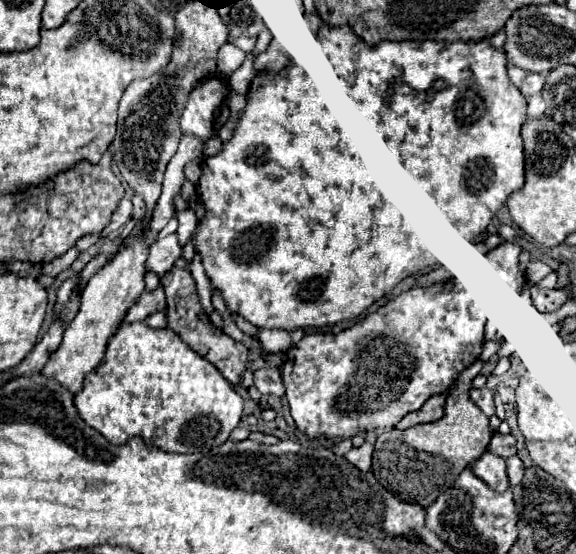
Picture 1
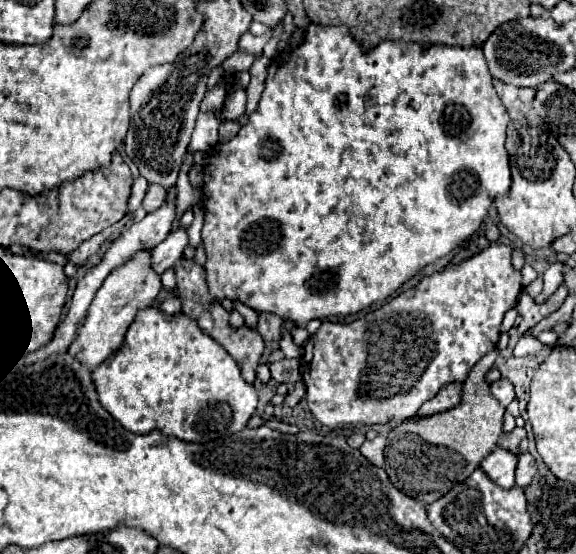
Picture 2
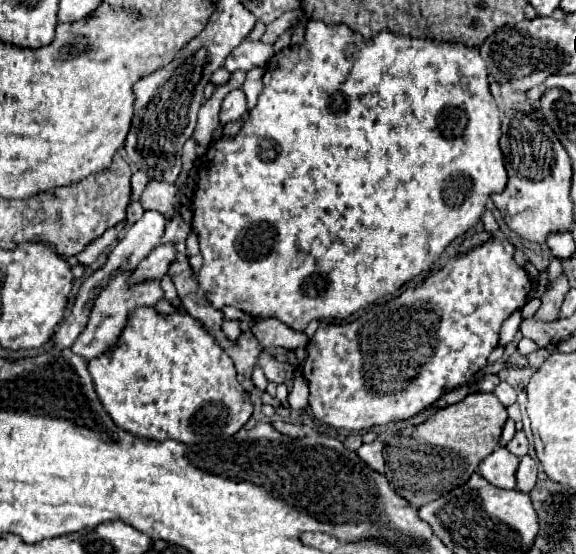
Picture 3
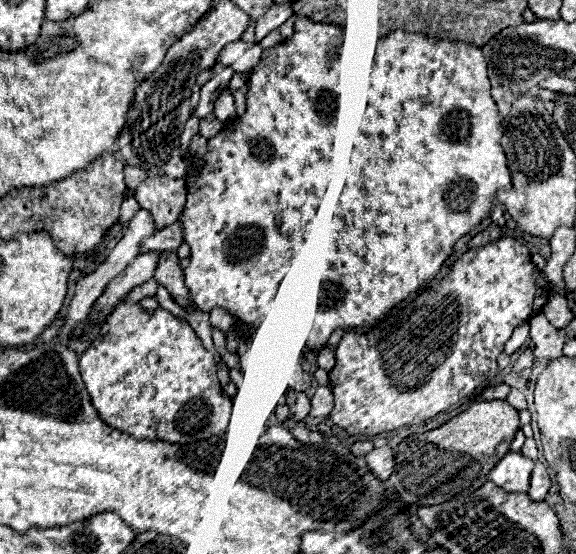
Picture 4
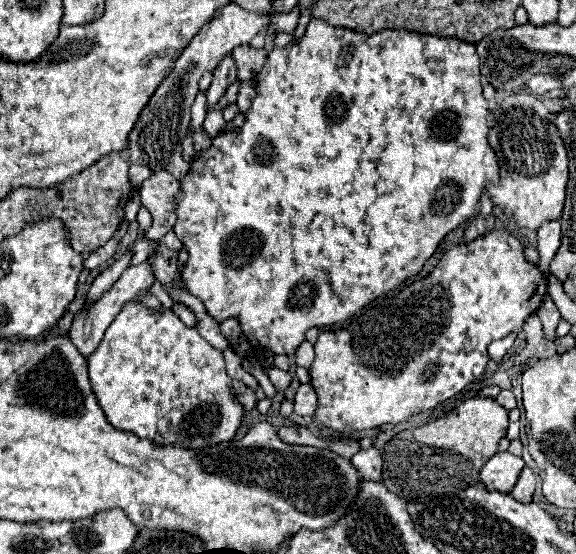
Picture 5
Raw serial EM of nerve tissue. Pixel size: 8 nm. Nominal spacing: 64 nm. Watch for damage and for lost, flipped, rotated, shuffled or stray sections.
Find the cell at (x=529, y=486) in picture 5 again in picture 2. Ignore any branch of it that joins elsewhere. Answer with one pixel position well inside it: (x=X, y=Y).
(x=527, y=467)

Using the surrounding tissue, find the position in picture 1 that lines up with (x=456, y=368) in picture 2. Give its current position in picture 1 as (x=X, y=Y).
(x=440, y=379)

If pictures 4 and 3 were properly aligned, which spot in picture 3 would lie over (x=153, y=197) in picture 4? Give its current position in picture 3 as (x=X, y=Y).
(x=156, y=198)

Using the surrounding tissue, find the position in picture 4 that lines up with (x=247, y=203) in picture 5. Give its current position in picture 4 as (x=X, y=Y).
(x=245, y=202)

